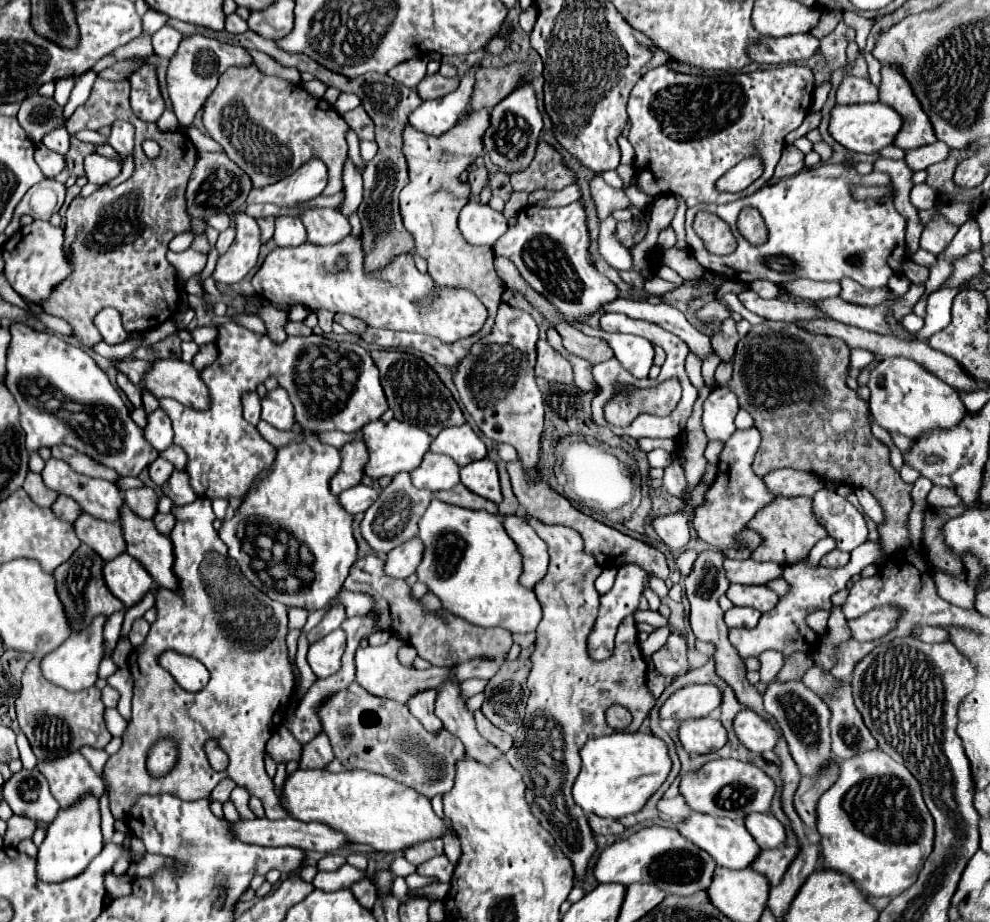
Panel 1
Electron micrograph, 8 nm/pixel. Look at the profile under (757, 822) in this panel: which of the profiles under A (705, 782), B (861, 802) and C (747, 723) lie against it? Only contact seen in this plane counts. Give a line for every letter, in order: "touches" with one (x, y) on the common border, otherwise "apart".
A: touches (755, 812)
B: apart
C: apart

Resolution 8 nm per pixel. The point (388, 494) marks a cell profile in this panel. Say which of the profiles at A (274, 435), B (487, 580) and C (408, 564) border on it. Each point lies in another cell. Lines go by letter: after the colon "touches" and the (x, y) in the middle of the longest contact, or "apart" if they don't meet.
A: apart
B: touches (422, 516)
C: touches (400, 544)

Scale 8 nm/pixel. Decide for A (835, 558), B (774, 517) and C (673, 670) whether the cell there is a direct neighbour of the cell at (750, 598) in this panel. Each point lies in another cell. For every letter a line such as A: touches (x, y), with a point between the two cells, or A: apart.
A: apart
B: apart
C: apart

